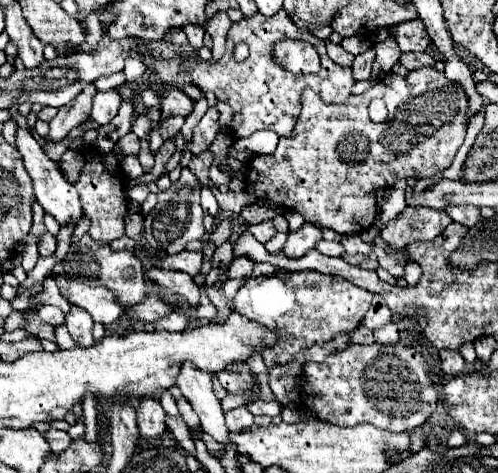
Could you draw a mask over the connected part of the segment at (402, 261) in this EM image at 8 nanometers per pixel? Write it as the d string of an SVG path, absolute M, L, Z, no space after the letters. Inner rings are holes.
M374 246L374 252L376 252L378 262L380 262L382 268L386 268L394 278L404 278L404 266L408 262L412 262L412 258L410 258L410 254L406 250L398 252L398 254L388 254L380 246Z

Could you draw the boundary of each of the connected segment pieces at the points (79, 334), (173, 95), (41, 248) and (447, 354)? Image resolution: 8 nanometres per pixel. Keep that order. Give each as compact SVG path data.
M70 306L70 312L66 314L66 328L78 346L92 346L94 344L92 324L94 324L92 316L86 310Z
M154 84L156 92L162 92L162 120L170 118L170 116L188 116L194 110L194 102L192 98L188 98L184 92L178 92L174 86L162 86L162 84Z
M44 232L38 238L38 252L40 252L40 256L52 256L56 252L56 240L50 232Z
M440 350L440 362L442 362L442 370L448 376L460 376L466 366L460 352L454 352L454 350Z

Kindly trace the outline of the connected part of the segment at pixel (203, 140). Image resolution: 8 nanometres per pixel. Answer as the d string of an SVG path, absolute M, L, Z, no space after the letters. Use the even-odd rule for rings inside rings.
M208 108L208 112L202 116L202 120L194 126L192 140L186 142L182 134L176 134L172 140L176 144L178 152L190 152L190 154L200 154L210 148L210 144L216 140L218 134L218 110Z

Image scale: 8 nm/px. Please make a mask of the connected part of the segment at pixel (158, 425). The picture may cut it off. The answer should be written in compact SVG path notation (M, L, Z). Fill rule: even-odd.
M142 398L140 400L140 408L138 408L138 428L140 428L140 436L144 438L156 438L162 434L162 430L166 430L164 424L166 412L160 406L160 400L154 398Z

